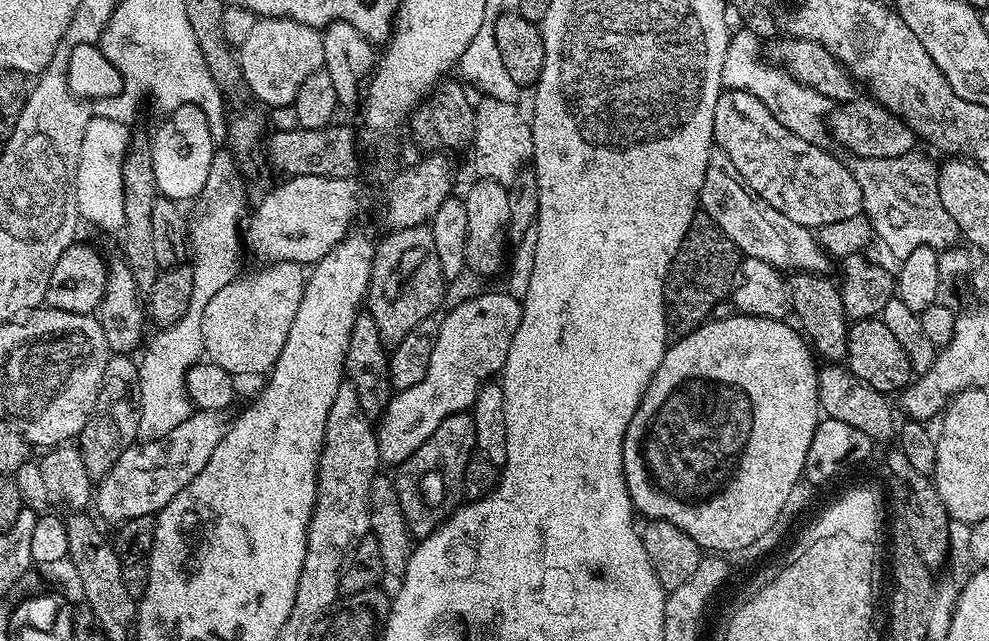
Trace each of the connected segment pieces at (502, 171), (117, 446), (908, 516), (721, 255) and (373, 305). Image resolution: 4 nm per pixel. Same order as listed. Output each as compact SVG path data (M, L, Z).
M481 97L475 103L475 136L472 143L472 162L476 172L477 179L495 181L500 185L507 187L516 180L518 172L523 168L532 156L533 152L533 134L529 119L518 110L516 104L501 102L500 100Z
M109 355L106 374L102 374L102 386L98 390L98 402L78 437L82 462L89 477L101 478L114 466L128 447L137 443L140 431L140 369L131 355Z
M892 450L888 456L888 472L892 475L892 500L890 496L890 504L896 507L896 516L901 520L903 531L907 532L908 537L914 542L914 550L918 550L918 558L922 558L922 562L926 562L926 566L933 570L943 569L946 561L949 559L948 547L948 525L950 517L946 506L942 502L942 498L938 494L935 483L929 477L918 474L918 470L914 470L914 466L910 466L906 454L902 454L898 450Z
M693 223L692 229L685 234L678 254L668 267L668 278L664 281L668 323L680 334L699 328L723 300L729 299L742 259L742 253L736 249L734 242L730 242L730 238L726 238L726 234L722 234L715 224L700 223Z
M428 224L394 228L387 233L384 241L376 244L376 253L372 259L372 273L368 283L366 310L374 318L378 326L378 334L386 346L395 346L422 322L422 318L435 316L441 311L440 303L444 300L446 281L442 274L442 266L438 262L438 249L434 247L434 234Z

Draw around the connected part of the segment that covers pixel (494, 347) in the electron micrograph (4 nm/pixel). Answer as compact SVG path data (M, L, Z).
M506 290L480 292L457 308L443 313L444 321L434 342L434 354L430 354L430 366L426 378L418 386L401 388L392 397L384 413L375 425L376 442L381 461L385 465L400 465L410 458L438 426L450 414L471 409L480 387L495 374L503 373L506 354L510 354L510 342L514 342L514 330L522 322L523 303L515 300Z

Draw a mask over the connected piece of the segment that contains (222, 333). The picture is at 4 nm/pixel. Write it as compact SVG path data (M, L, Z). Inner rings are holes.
M294 262L268 264L253 276L237 279L228 284L210 302L202 314L202 338L207 359L222 366L234 378L260 376L272 371L282 346L286 346L286 334L298 305L302 302L306 272Z

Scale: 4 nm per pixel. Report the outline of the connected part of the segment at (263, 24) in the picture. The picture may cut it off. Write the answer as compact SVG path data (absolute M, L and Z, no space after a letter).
M288 16L257 19L246 40L238 45L238 55L245 89L272 110L293 105L302 82L324 67L321 33Z

